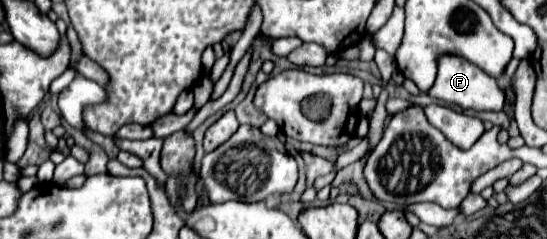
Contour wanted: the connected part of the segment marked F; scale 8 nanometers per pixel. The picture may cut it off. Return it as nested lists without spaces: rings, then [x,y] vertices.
[[[442,53],[438,61],[438,77],[432,89],[428,91],[434,99],[460,105],[462,109],[474,109],[474,111],[500,111],[504,107],[504,91],[496,79],[480,71],[470,61],[464,61],[464,57],[452,57],[452,53]]]

